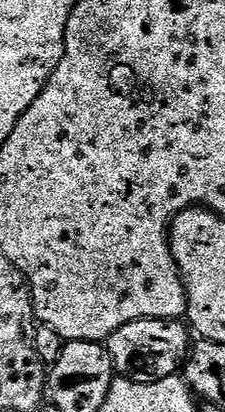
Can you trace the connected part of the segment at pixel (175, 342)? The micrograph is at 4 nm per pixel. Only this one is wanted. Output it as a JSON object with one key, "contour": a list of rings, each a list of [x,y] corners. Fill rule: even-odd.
{"contour":[[[144,319],[143,321],[133,321],[120,331],[116,331],[106,342],[107,351],[114,364],[114,372],[117,376],[127,377],[129,381],[136,383],[160,383],[160,379],[168,379],[175,376],[183,368],[184,362],[192,348],[192,333],[181,320],[161,321],[160,319]]]}

